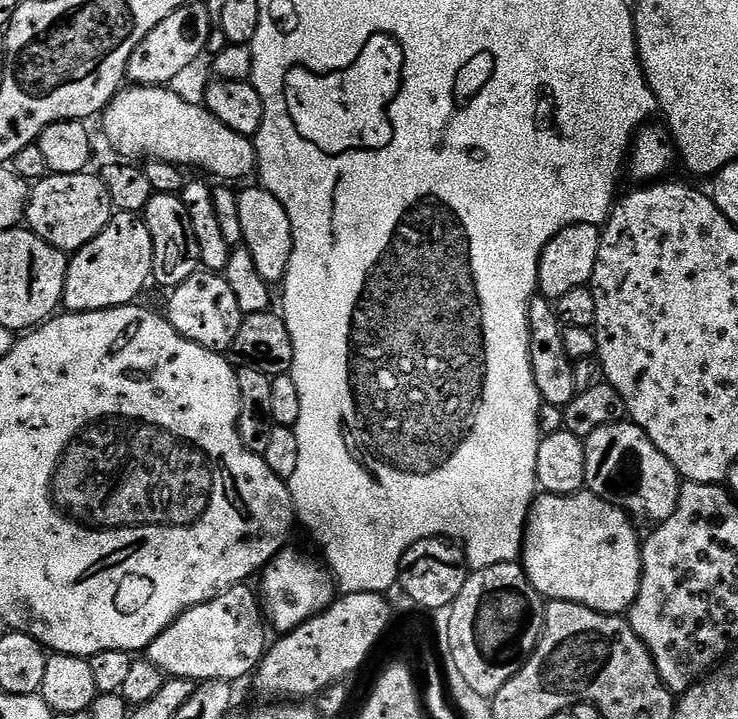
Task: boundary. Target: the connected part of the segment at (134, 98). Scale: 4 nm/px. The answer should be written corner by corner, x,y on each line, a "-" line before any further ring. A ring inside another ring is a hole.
128,86
117,92
107,108
102,113
104,119
103,139
113,149
121,152
121,157
136,158
132,156
148,156
149,161
161,160
167,164
185,166
193,164
212,176
217,176
220,182
232,182
228,180
244,180
258,168
255,143
249,137
230,130
207,108
198,105
190,105
172,92
168,86

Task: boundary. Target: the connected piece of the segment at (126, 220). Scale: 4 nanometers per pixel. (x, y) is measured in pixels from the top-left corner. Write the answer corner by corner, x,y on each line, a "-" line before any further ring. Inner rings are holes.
116,212
112,221
90,243
71,253
64,283
63,311
93,312
133,303
137,299
136,295
152,280
153,254
154,242
150,238
150,230
146,226
143,215
135,212

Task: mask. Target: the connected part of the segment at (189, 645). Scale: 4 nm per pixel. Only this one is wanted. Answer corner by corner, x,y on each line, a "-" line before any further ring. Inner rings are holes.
247,583
234,586
226,590
218,598
214,598
205,604
194,606
182,613
146,650
146,659
158,670
162,670
165,677
178,680
194,680
203,682
206,680
227,680
237,682
244,675
255,673
264,659
266,643
264,644
264,628
266,619
261,611
261,601
255,591
248,589

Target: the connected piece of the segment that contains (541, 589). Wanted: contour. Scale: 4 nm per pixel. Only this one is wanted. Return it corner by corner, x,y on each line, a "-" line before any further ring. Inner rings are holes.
587,490
573,496
537,495
528,513
522,553
524,572
533,590
545,601
565,600
595,612
627,613
636,601
642,574
642,540
636,537
631,523
627,512

